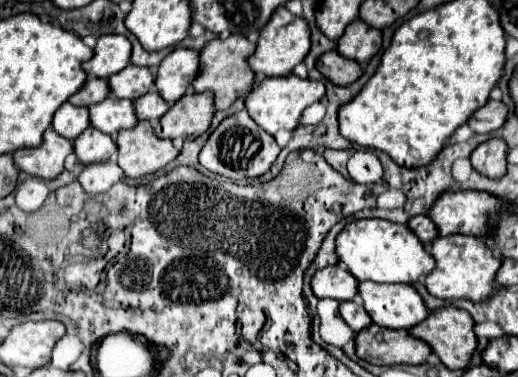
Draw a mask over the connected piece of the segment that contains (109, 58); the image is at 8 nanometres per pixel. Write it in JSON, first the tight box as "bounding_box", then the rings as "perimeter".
{"bounding_box":[84,34,132,78],"perimeter":[[[102,34],[94,46],[94,56],[84,62],[84,72],[96,78],[110,78],[128,66],[132,54],[132,46],[126,36],[118,34]]]}

